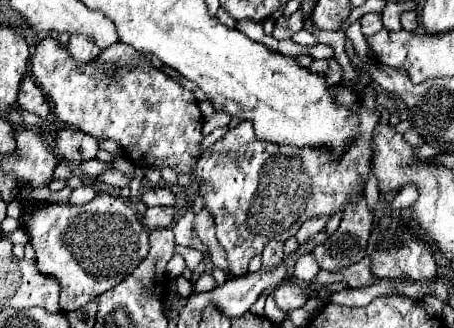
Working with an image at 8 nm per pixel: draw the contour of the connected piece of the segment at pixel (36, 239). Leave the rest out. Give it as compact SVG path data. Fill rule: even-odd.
M99 193L83 206L69 204L45 204L43 208L35 208L31 202L23 202L23 226L29 234L29 242L37 252L37 270L45 276L57 278L61 286L61 310L71 312L85 306L89 300L95 300L103 292L117 286L127 274L131 274L139 262L149 252L149 236L143 224L137 220L135 210L123 198L115 198Z

